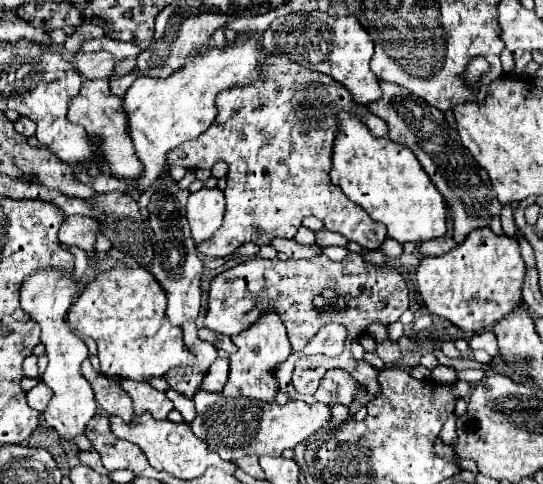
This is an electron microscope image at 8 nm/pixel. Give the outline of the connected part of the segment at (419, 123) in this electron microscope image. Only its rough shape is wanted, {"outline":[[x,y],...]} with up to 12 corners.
{"outline":[[399,84],[367,108],[449,202],[453,240],[503,206],[443,112]]}

